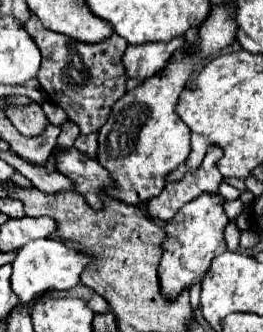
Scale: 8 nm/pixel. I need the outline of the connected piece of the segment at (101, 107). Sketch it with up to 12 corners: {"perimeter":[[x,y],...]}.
{"perimeter":[[24,29],[42,53],[36,79],[88,135],[126,93],[126,39],[82,43]]}

